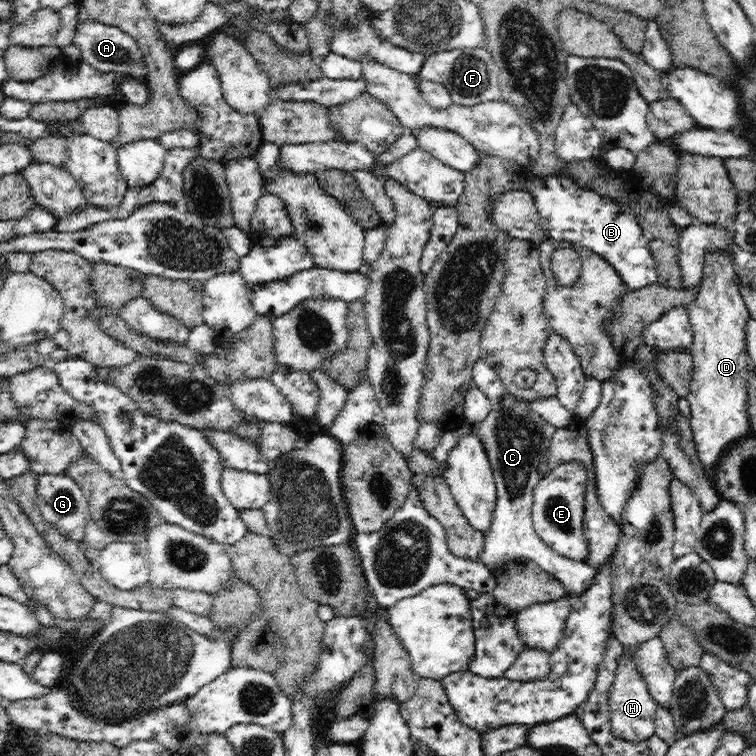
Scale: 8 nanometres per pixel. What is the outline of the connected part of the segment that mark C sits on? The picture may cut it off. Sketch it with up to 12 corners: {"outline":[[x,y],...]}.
{"outline":[[508,392],[477,424],[496,481],[478,561],[525,559],[580,596],[599,566],[566,558],[532,520],[556,426]]}

